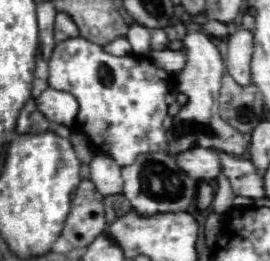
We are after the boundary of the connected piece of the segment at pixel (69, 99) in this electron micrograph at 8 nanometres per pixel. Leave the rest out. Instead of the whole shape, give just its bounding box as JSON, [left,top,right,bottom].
[36,88,78,126]

